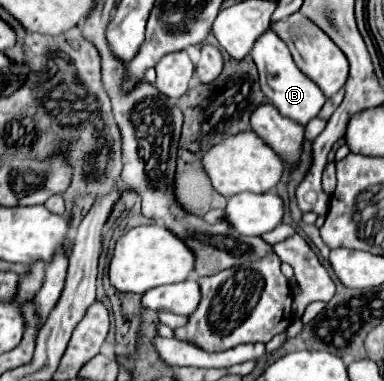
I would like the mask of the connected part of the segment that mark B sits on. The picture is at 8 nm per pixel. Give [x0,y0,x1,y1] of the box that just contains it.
[252,29,326,125]

